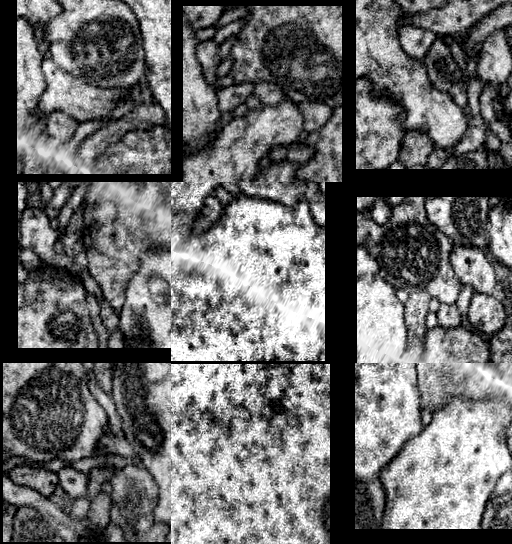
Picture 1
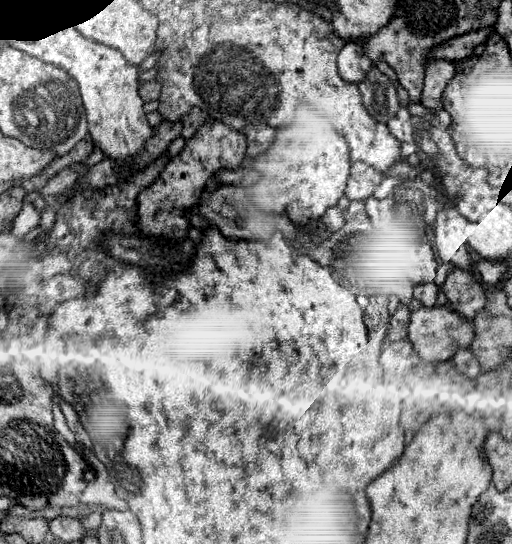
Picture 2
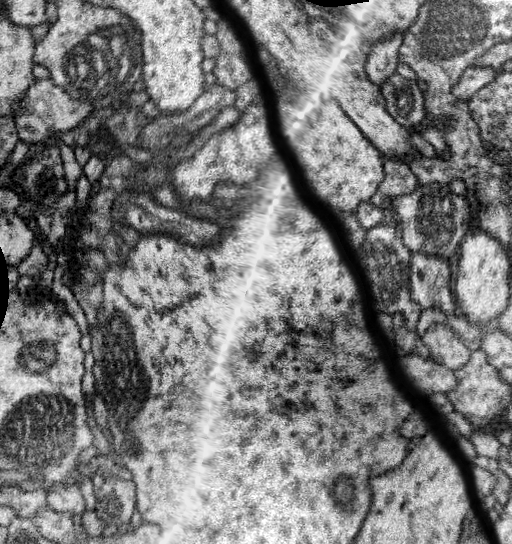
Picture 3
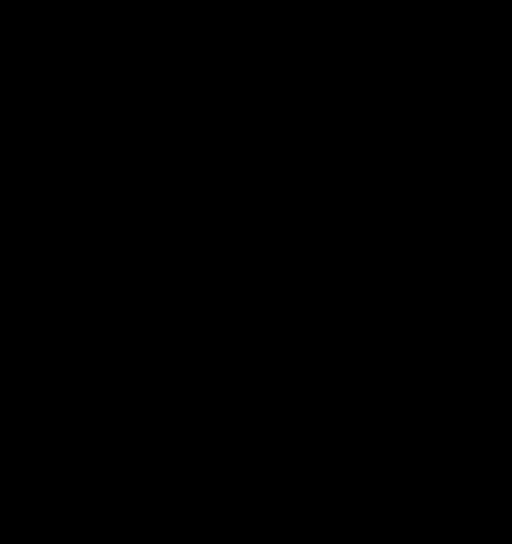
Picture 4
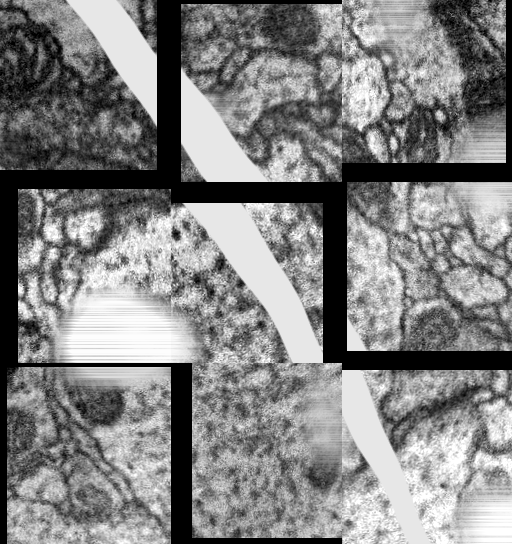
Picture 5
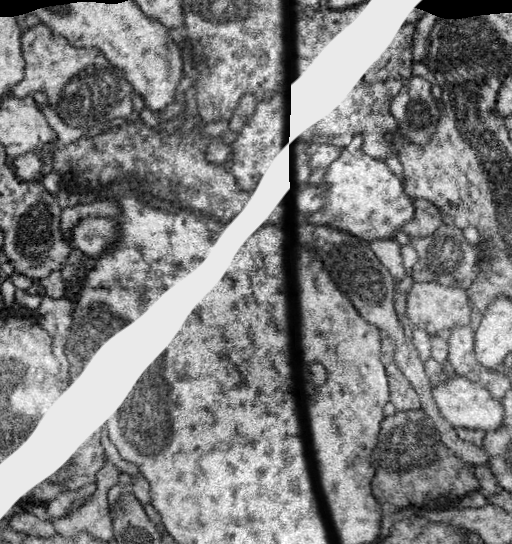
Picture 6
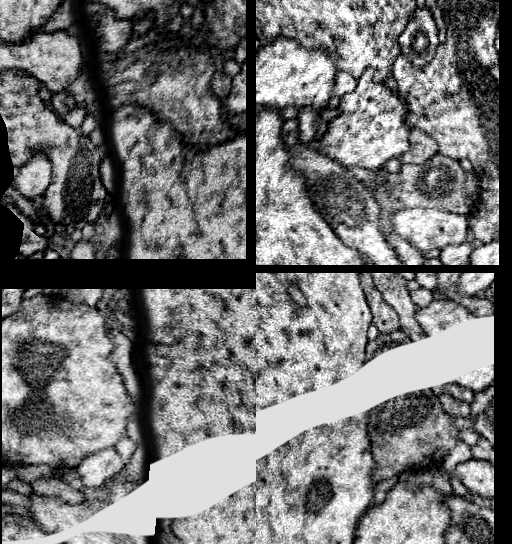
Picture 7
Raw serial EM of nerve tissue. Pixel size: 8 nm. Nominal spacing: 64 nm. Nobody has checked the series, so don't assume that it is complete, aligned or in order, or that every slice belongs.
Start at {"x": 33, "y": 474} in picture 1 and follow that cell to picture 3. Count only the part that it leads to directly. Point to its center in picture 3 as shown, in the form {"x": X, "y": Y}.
{"x": 27, "y": 503}

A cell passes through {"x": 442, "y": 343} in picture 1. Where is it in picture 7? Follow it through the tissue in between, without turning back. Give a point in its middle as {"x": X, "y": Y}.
{"x": 443, "y": 319}

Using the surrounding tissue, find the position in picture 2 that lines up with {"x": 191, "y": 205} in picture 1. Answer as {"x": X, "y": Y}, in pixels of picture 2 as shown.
{"x": 170, "y": 249}

